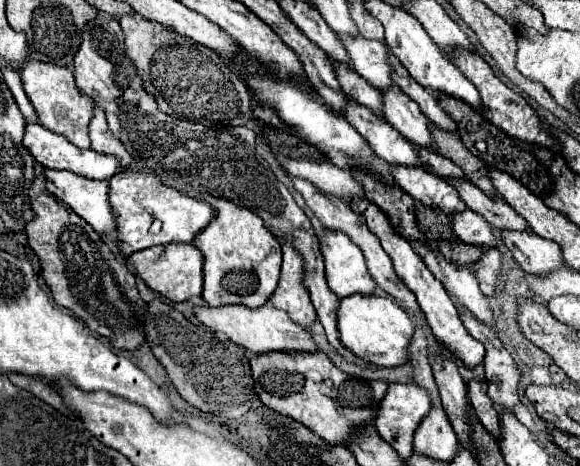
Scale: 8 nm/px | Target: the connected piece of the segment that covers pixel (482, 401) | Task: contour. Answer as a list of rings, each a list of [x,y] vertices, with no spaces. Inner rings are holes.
[[[471,379],[471,381],[467,383],[467,395],[469,395],[471,407],[475,409],[479,421],[483,423],[483,427],[485,427],[491,435],[499,437],[499,431],[501,431],[501,427],[499,427],[499,411],[495,409],[493,401],[491,401],[489,395],[487,395],[485,381]]]

